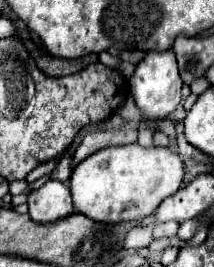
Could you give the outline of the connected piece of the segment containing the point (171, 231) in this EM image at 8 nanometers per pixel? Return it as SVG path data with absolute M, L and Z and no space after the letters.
M168 220L168 222L156 224L152 234L156 234L156 238L162 238L162 236L174 236L174 234L178 232L178 226L180 226L178 222L174 222L174 220Z

